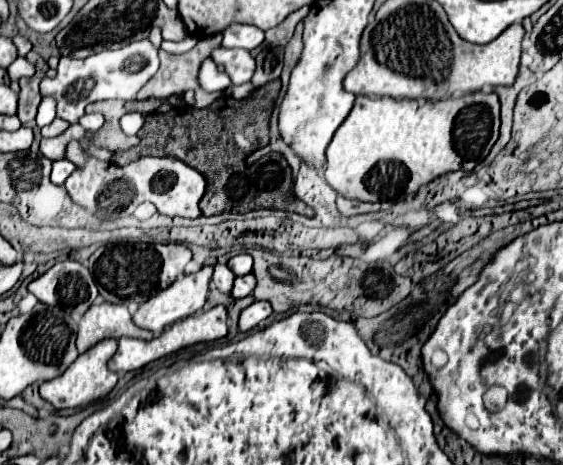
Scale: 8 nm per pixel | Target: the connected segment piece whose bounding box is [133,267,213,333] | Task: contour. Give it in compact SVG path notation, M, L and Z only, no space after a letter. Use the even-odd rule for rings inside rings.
M203 267L197 273L191 275L181 275L175 283L171 283L167 289L163 289L161 293L157 293L155 297L151 297L149 301L145 301L137 313L133 315L135 325L139 325L141 329L149 329L153 333L161 333L167 325L173 325L175 321L181 321L189 315L193 315L195 311L199 311L209 295L209 281L211 281L211 273L213 267Z

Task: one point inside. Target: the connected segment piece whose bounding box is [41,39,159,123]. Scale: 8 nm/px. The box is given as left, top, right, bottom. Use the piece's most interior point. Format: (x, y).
(120, 74)

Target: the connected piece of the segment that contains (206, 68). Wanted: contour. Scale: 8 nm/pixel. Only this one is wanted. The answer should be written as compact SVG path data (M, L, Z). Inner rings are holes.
M207 59L199 71L199 85L205 91L223 91L229 89L233 83L229 81L229 75L225 71L219 71L217 65L211 59Z

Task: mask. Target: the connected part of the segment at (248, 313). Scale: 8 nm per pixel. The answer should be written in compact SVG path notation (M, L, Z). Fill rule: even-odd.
M255 301L253 305L245 307L241 311L241 317L239 317L239 329L241 331L251 331L255 329L259 323L263 323L269 315L273 313L271 305L265 303L265 301Z

